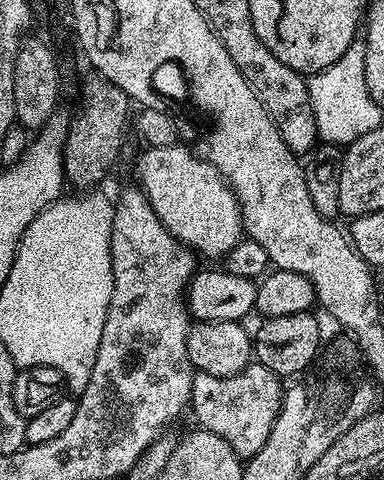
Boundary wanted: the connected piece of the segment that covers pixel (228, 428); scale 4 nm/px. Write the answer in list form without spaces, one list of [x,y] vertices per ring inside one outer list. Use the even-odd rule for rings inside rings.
[[[251,363],[244,371],[240,371],[231,377],[217,377],[207,373],[195,372],[194,386],[190,392],[189,408],[194,409],[194,417],[201,428],[212,431],[236,451],[236,455],[243,459],[248,459],[268,443],[268,435],[272,435],[272,423],[276,423],[276,415],[282,406],[282,395],[284,392],[283,378],[275,373],[268,365]]]

